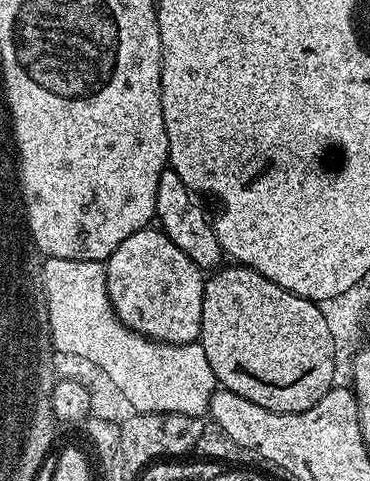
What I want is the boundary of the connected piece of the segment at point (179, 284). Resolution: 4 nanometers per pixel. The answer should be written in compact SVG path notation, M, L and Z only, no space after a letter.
M148 227L129 235L121 247L111 252L105 262L107 270L107 294L120 323L135 333L165 345L189 345L198 342L201 331L201 303L203 302L204 270L199 269L173 239L166 237L162 229Z

